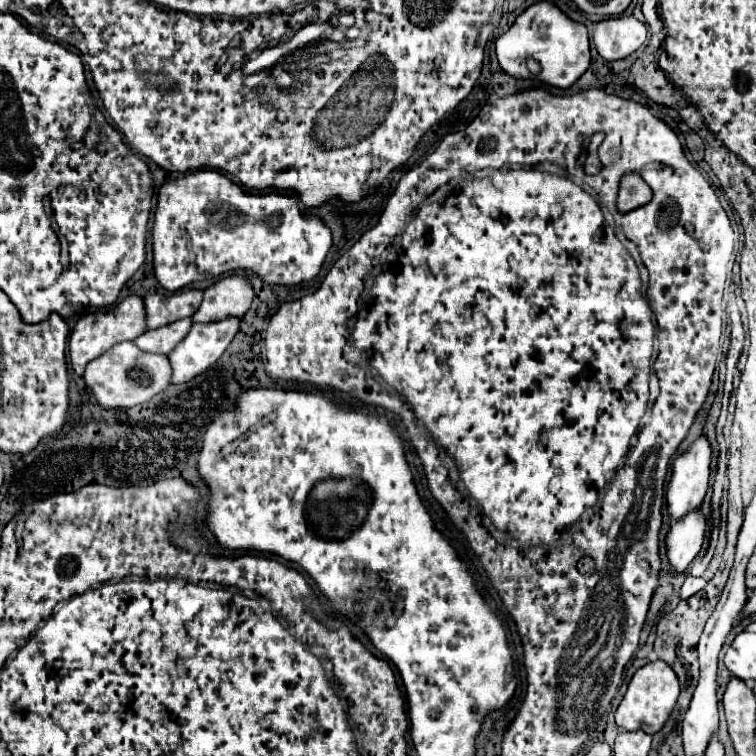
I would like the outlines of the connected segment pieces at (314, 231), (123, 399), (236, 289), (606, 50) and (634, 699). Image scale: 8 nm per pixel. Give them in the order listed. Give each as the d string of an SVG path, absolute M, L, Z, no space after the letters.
M196 170L184 178L164 182L158 190L158 204L152 226L154 274L158 282L170 292L204 280L206 276L222 276L238 268L256 272L268 284L300 284L304 280L312 280L320 272L330 246L330 228L318 216L302 212L294 194L252 194L216 170Z
M120 342L86 366L84 380L94 390L98 402L106 408L132 408L150 400L170 384L172 368L168 356L142 352L132 342Z
M224 276L204 290L204 300L198 312L192 316L194 322L212 322L226 316L242 318L254 298L252 282L246 276Z
M634 16L606 18L596 24L592 38L598 54L604 60L620 60L644 44L646 26Z
M662 660L648 662L632 676L628 690L616 710L616 724L630 732L644 730L648 734L656 734L668 722L668 718L678 702L678 694L680 694L680 682L678 682L678 676L674 674L674 670Z

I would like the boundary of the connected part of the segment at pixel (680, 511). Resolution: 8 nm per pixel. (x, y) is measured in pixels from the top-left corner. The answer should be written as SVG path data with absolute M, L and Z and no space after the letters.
M700 436L682 456L674 460L672 478L666 488L670 522L680 520L686 512L694 512L694 508L700 508L708 490L710 456L710 442Z

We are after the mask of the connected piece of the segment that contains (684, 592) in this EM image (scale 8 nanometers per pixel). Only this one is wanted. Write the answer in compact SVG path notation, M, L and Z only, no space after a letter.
M686 576L682 588L680 588L680 600L686 600L690 596L694 596L698 590L702 590L706 586L704 578L694 578L694 576Z

